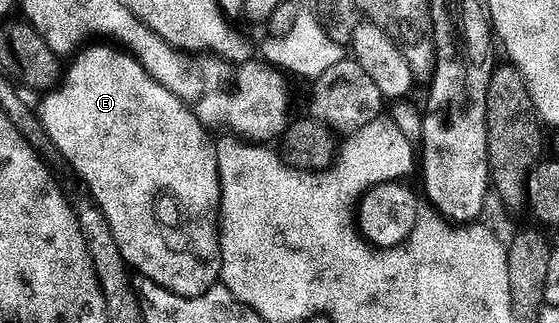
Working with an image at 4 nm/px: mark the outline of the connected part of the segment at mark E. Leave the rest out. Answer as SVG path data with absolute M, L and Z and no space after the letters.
M98 42L95 48L83 47L73 53L72 59L64 68L64 82L56 90L45 93L42 105L37 106L36 115L42 129L49 136L49 143L59 148L70 159L75 170L90 183L92 191L98 195L102 214L110 227L110 236L118 247L118 252L135 268L139 277L156 282L181 296L203 296L208 289L215 287L220 280L218 259L218 206L222 203L222 187L218 181L218 150L215 141L210 141L211 133L206 125L198 121L191 105L185 104L179 96L172 94L145 69L144 65L125 48L110 42Z

